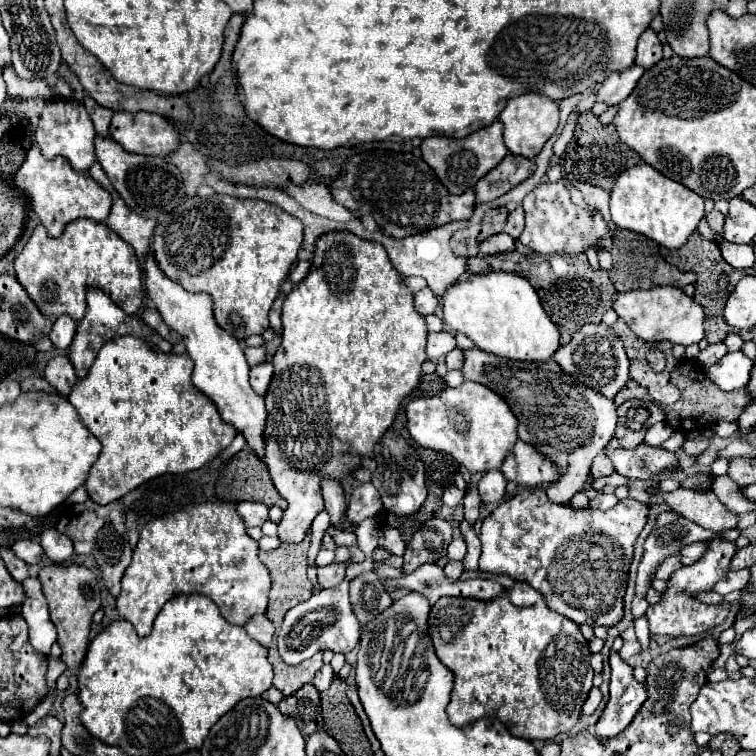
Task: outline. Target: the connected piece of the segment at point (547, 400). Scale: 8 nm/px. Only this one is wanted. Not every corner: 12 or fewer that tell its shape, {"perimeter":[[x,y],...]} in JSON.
{"perimeter":[[472,348],[462,374],[508,402],[520,440],[560,466],[556,504],[588,484],[614,402],[554,358]]}

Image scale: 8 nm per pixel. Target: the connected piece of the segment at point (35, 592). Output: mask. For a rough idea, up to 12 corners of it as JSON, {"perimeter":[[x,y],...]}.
{"perimeter":[[36,578],[22,586],[22,616],[30,642],[50,656],[56,628],[50,620],[42,586]]}

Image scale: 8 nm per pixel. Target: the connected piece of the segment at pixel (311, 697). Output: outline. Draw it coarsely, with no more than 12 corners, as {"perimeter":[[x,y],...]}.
{"perimeter":[[312,684],[278,704],[302,736],[324,726],[320,696]]}

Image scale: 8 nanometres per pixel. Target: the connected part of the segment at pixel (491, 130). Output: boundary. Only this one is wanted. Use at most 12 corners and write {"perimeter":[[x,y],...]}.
{"perimeter":[[502,122],[468,138],[430,136],[422,158],[452,192],[472,190],[508,154]]}

